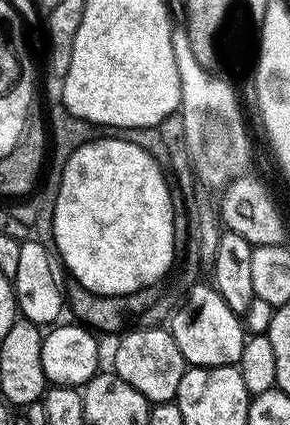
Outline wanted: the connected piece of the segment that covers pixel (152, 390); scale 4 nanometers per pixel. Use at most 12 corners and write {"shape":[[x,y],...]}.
{"shape":[[170,328],[120,336],[113,372],[152,403],[188,369]]}

